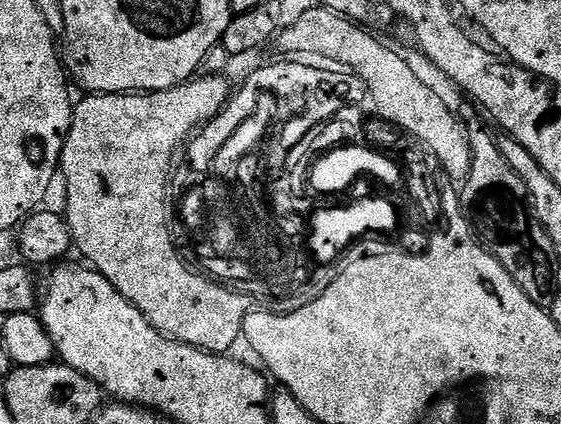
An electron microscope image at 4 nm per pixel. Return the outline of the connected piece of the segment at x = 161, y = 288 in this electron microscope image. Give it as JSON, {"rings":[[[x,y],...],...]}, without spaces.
{"rings":[[[204,76],[193,78],[176,88],[167,88],[161,92],[146,92],[143,94],[88,94],[83,98],[84,101],[75,105],[72,113],[72,129],[68,131],[68,137],[62,150],[60,159],[60,168],[62,169],[62,180],[64,176],[64,188],[68,191],[68,212],[66,219],[68,229],[72,235],[72,243],[75,251],[81,252],[85,256],[87,263],[101,272],[108,281],[142,314],[148,321],[154,325],[163,336],[168,336],[172,340],[177,340],[183,344],[189,344],[195,348],[200,348],[204,352],[215,352],[217,354],[227,353],[227,348],[232,348],[236,344],[236,339],[241,339],[244,331],[244,320],[248,317],[246,302],[239,296],[230,296],[227,292],[220,292],[220,288],[212,288],[212,284],[204,284],[204,280],[196,280],[196,276],[188,276],[184,268],[180,268],[180,260],[172,256],[172,245],[168,244],[168,232],[164,229],[164,167],[173,166],[168,161],[168,152],[176,148],[176,140],[188,132],[188,128],[199,128],[213,120],[217,114],[222,111],[228,104],[230,87],[220,76]]]}

